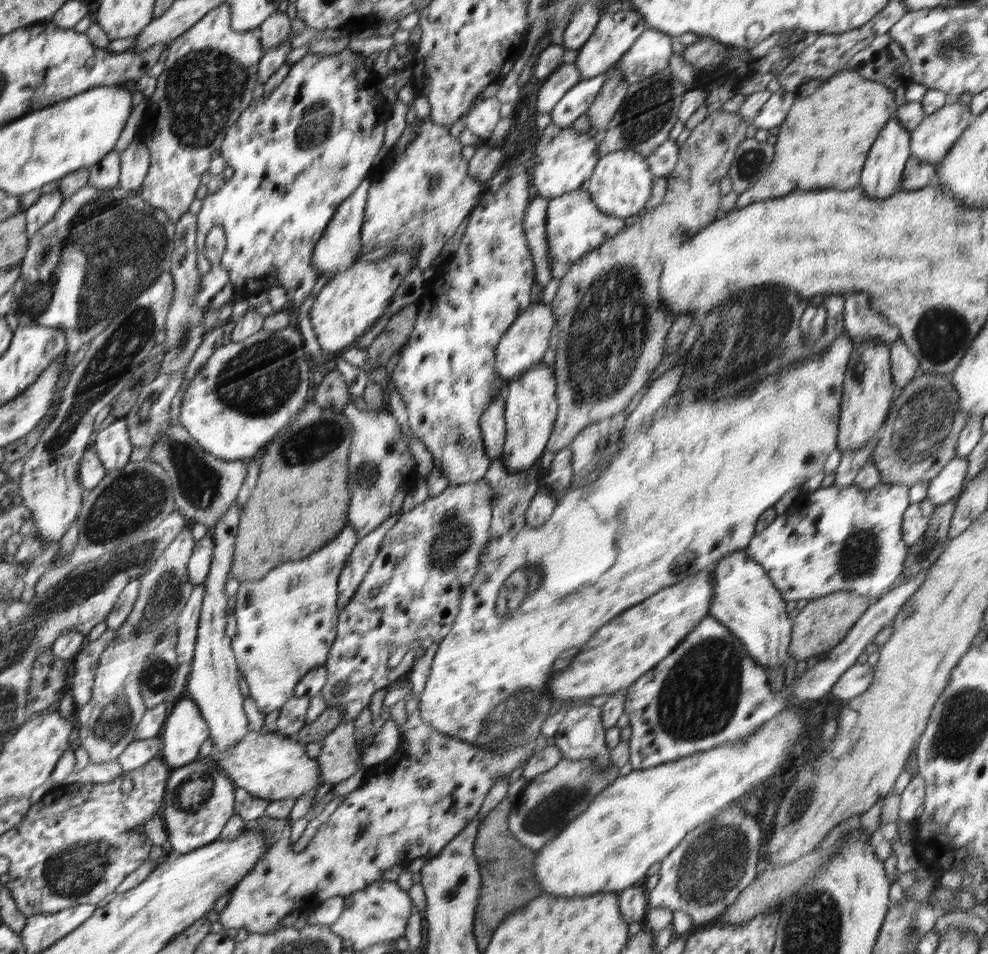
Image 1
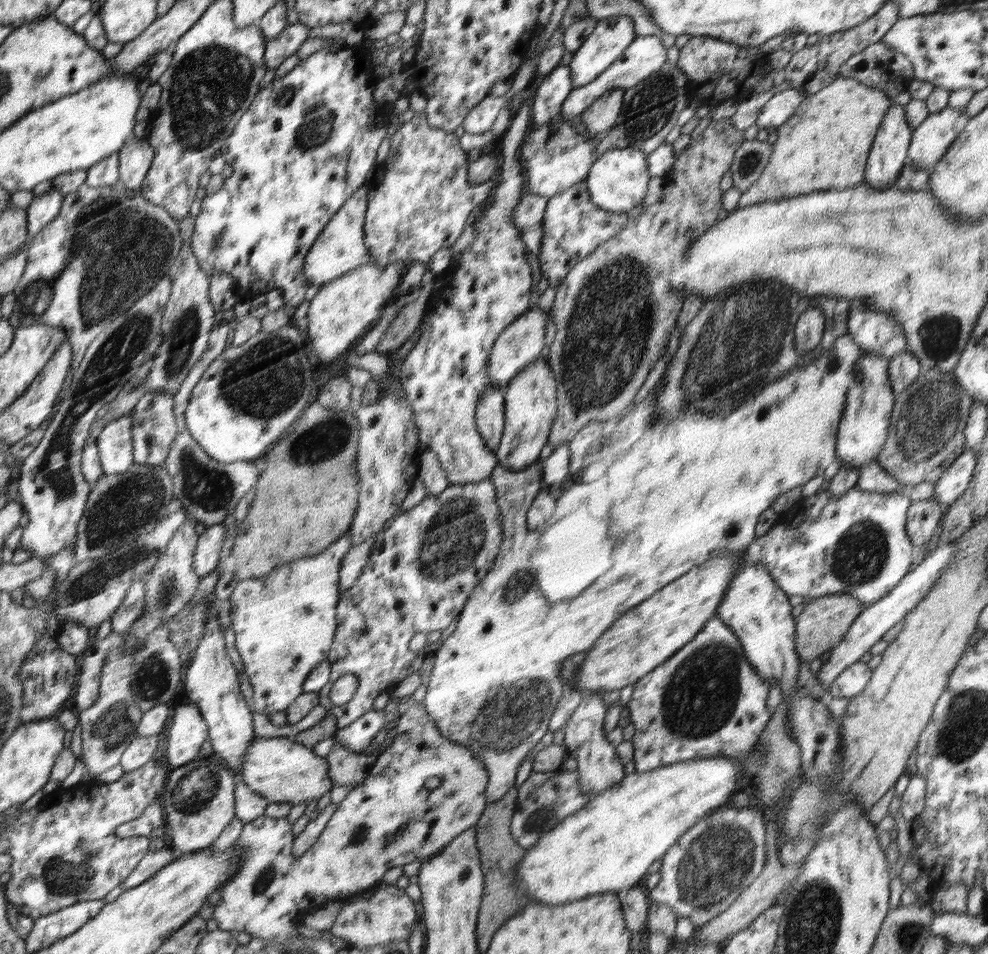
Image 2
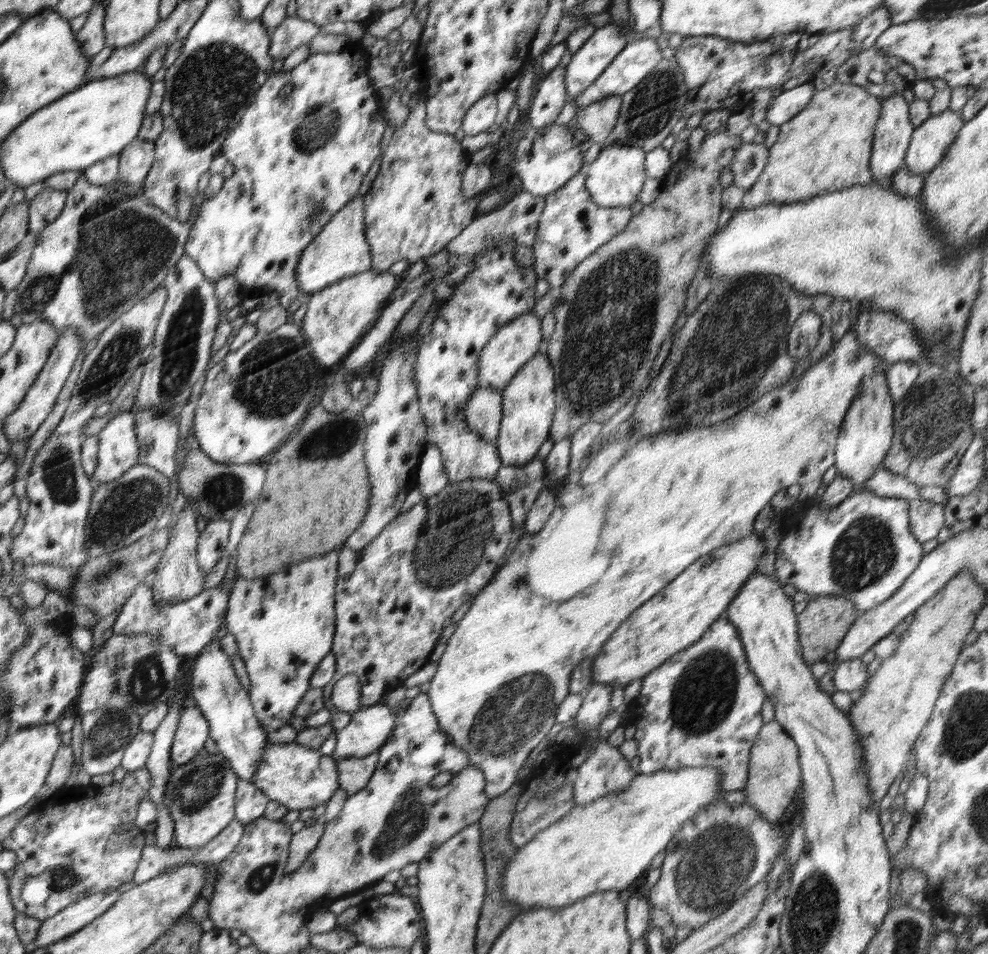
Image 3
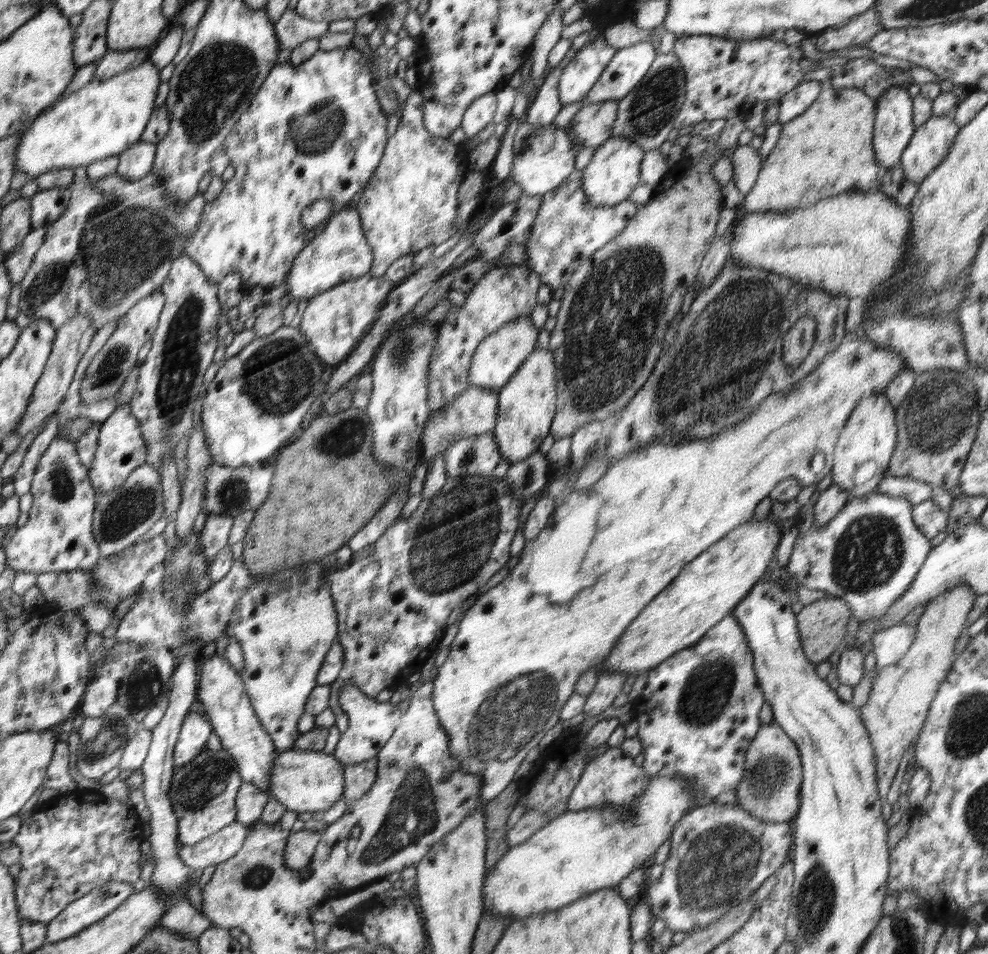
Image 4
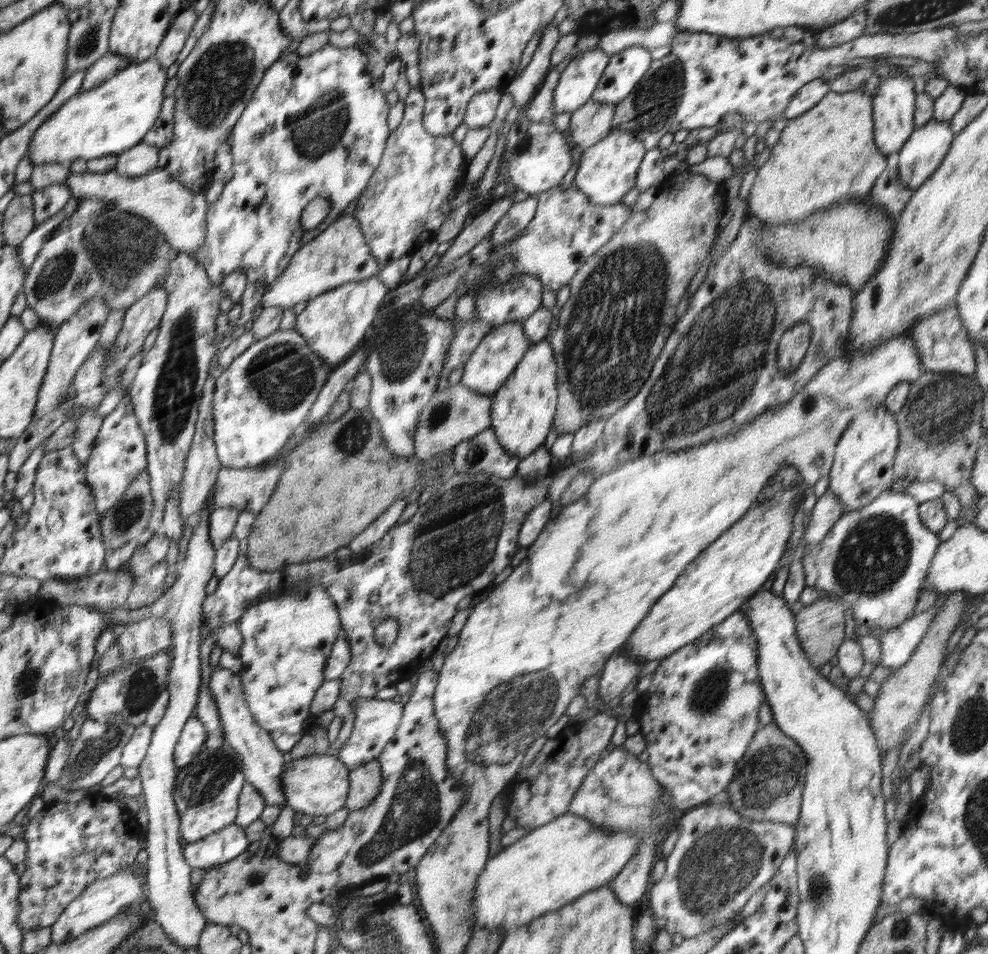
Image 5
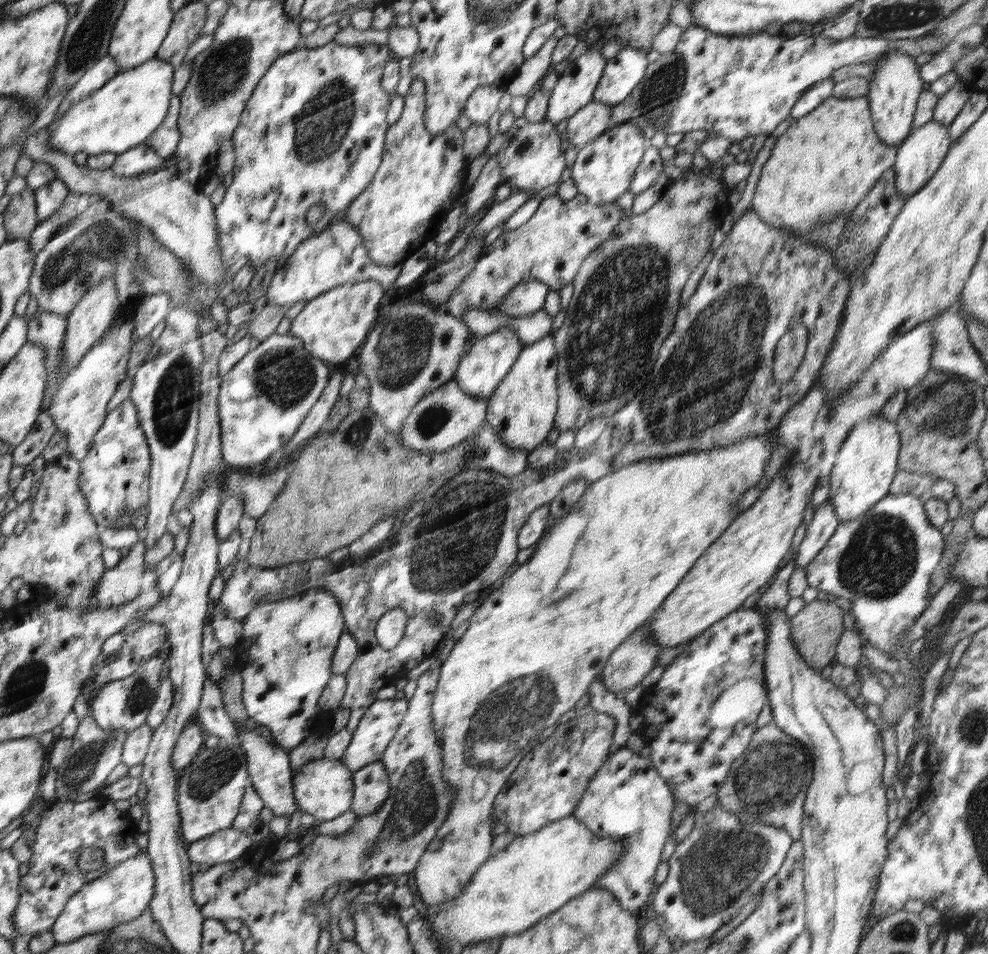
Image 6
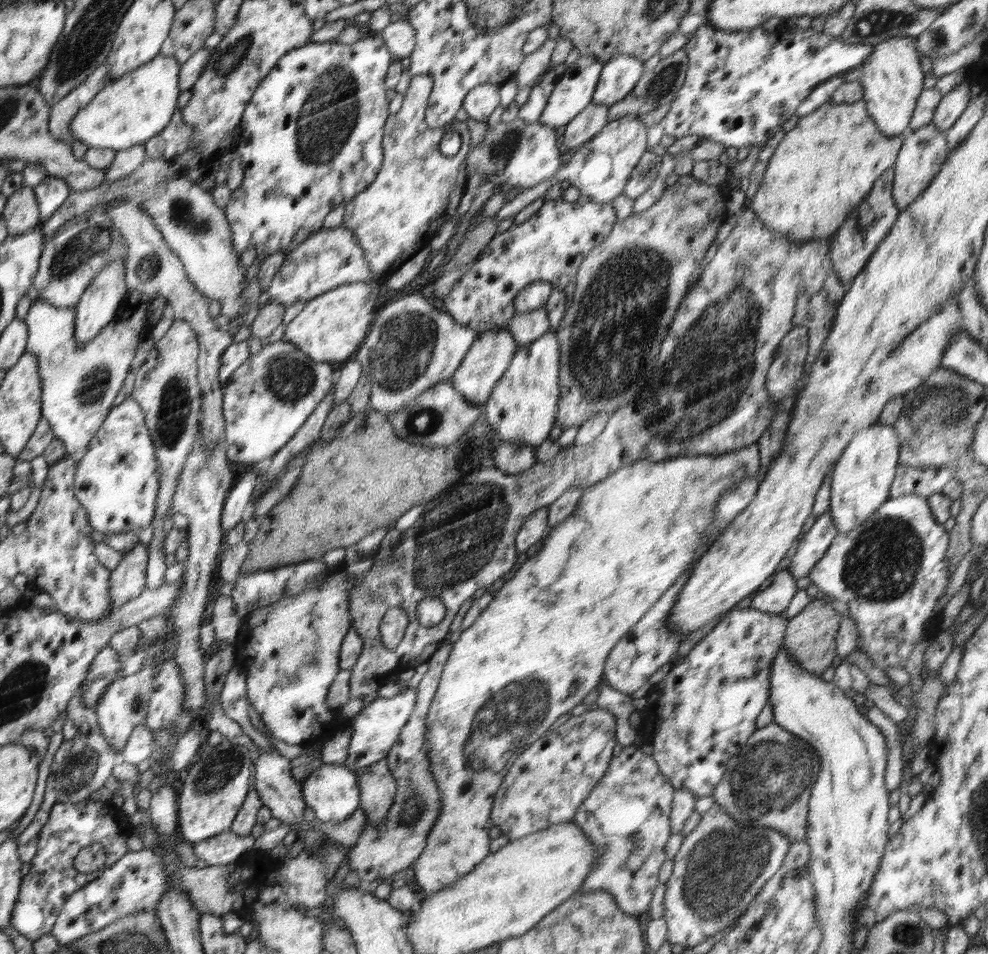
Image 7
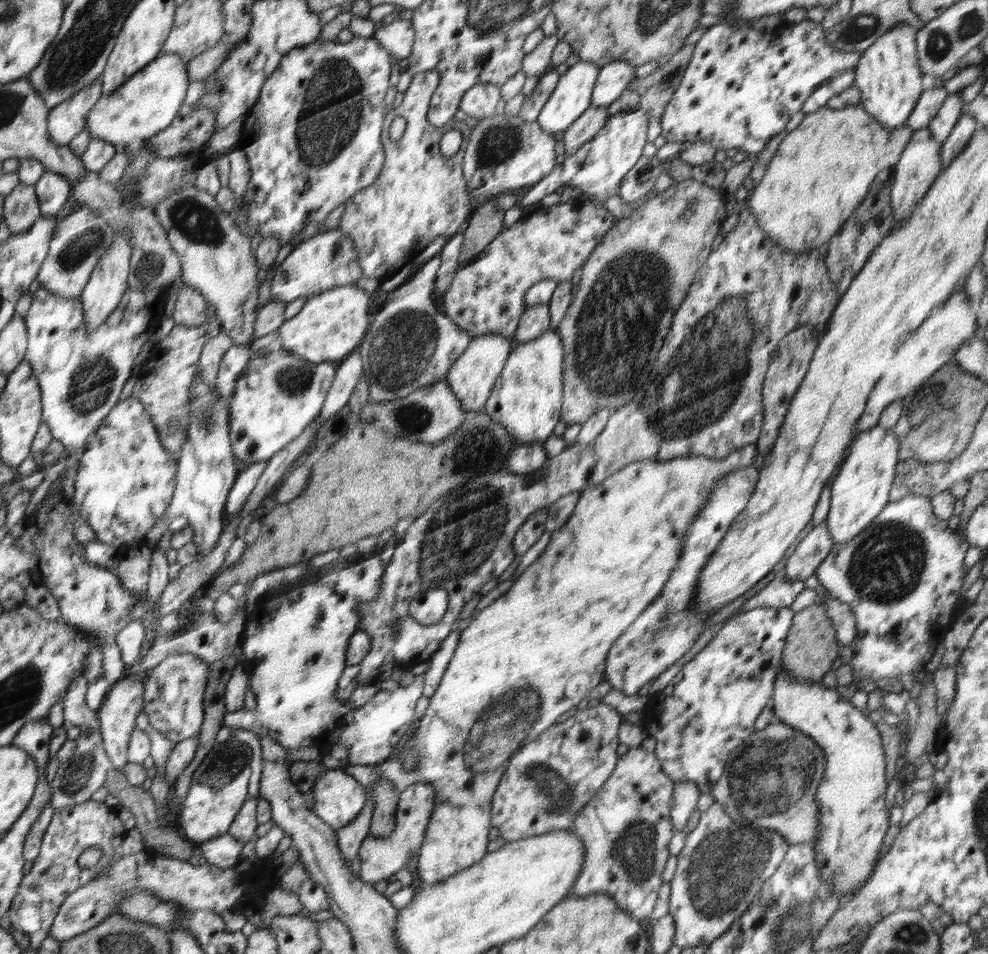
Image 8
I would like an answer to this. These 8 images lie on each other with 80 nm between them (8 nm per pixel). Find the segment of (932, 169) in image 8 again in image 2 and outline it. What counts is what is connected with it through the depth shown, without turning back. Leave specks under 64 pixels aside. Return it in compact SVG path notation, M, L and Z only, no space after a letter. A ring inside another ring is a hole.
M944 108L929 116L912 132L907 162L918 170L932 169L964 131L969 117L963 108Z

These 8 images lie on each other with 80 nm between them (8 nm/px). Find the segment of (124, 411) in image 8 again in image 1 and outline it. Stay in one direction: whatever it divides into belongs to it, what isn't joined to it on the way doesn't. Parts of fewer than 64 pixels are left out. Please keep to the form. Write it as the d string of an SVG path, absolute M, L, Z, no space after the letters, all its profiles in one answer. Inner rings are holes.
M114 419L113 423L97 434L93 447L108 471L124 468L132 460L133 454L127 419Z

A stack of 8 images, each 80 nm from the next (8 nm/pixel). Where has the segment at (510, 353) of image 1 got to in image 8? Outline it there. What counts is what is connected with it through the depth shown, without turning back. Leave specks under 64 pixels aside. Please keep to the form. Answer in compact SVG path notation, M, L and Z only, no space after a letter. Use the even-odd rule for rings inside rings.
M490 333L473 338L454 366L448 368L445 381L450 385L466 412L478 411L487 403L494 383L500 377L510 353L511 340L505 336Z

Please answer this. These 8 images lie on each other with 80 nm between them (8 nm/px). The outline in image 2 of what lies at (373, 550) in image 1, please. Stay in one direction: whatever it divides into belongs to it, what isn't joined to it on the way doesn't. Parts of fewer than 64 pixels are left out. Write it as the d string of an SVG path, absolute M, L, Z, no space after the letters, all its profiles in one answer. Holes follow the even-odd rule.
M376 535L370 536L362 544L353 545L346 557L343 558L340 571L340 594L346 593L350 588L354 587L354 583L358 581L358 576L362 573L364 565L370 558Z

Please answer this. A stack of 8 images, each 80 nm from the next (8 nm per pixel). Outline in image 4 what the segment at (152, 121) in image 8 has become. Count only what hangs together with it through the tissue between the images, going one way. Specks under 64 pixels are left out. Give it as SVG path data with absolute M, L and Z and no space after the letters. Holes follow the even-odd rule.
M149 60L109 78L105 81L90 81L80 90L70 94L38 114L38 118L30 124L17 143L18 170L26 173L28 178L36 179L48 171L55 169L76 169L76 167L92 165L95 161L102 161L107 157L125 153L129 146L141 141L142 132L154 112L154 100L160 86L160 75L157 66Z

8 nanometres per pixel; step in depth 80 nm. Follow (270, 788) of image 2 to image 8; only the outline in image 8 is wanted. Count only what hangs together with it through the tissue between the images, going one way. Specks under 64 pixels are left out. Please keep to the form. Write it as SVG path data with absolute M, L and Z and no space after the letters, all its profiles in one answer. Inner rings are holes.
M343 768L327 769L314 781L311 792L318 818L336 830L352 822L366 804L366 788Z

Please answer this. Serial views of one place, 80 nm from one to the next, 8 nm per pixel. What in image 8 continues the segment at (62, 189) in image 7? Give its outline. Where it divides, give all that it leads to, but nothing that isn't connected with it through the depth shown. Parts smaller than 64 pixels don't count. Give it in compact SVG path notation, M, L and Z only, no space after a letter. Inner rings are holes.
M45 171L33 185L40 200L41 216L55 216L67 202L72 187L64 176L52 171Z

